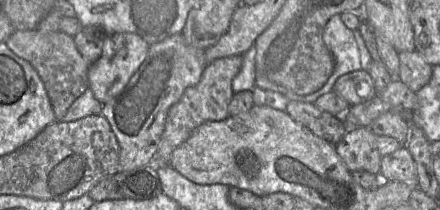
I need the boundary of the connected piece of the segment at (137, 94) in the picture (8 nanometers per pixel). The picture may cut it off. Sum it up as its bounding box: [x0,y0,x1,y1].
[101,33,206,171]

